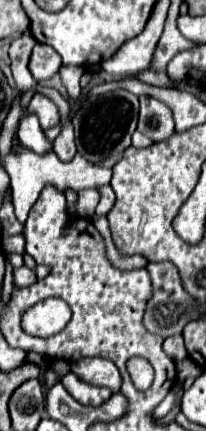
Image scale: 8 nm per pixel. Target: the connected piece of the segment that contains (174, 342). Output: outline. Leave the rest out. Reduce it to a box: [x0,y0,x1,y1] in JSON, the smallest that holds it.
[163,336,187,362]

